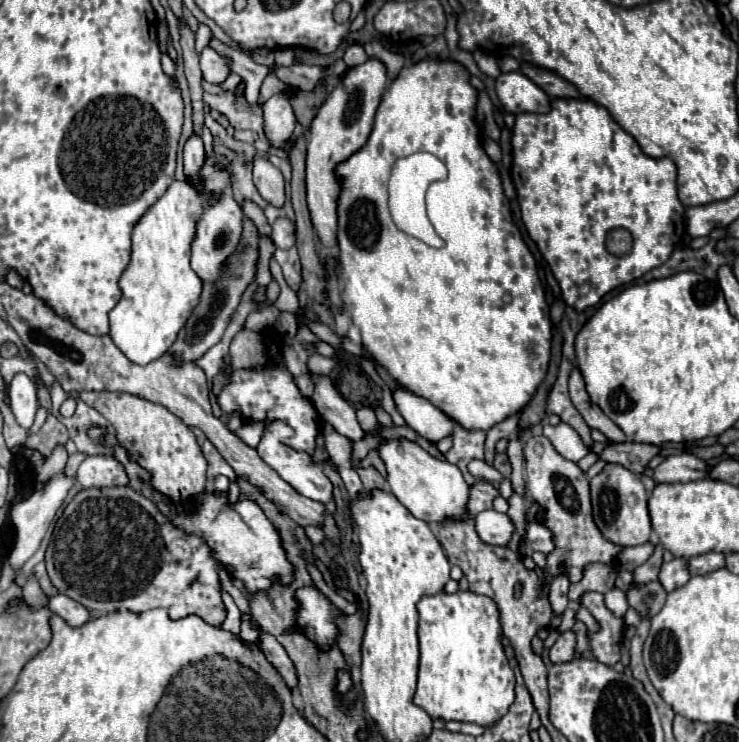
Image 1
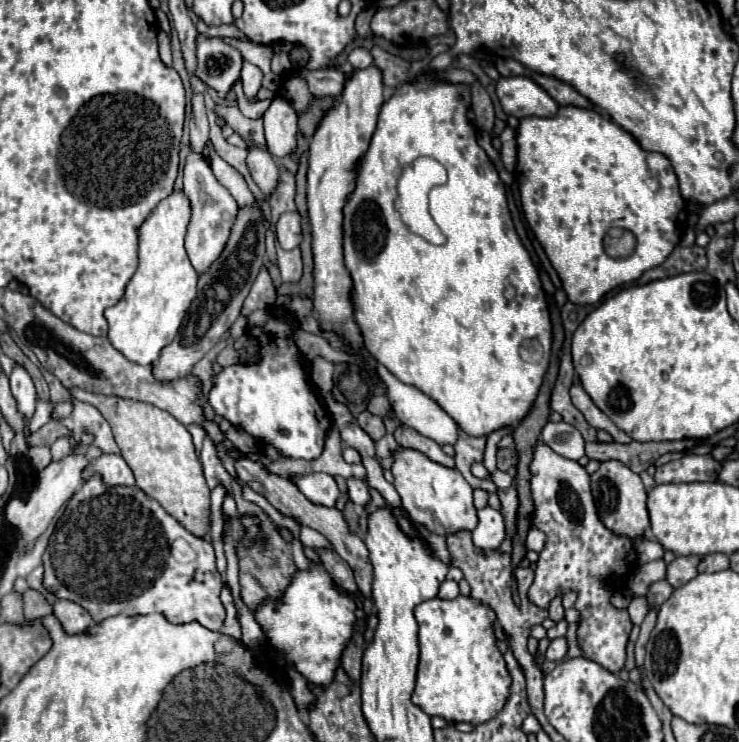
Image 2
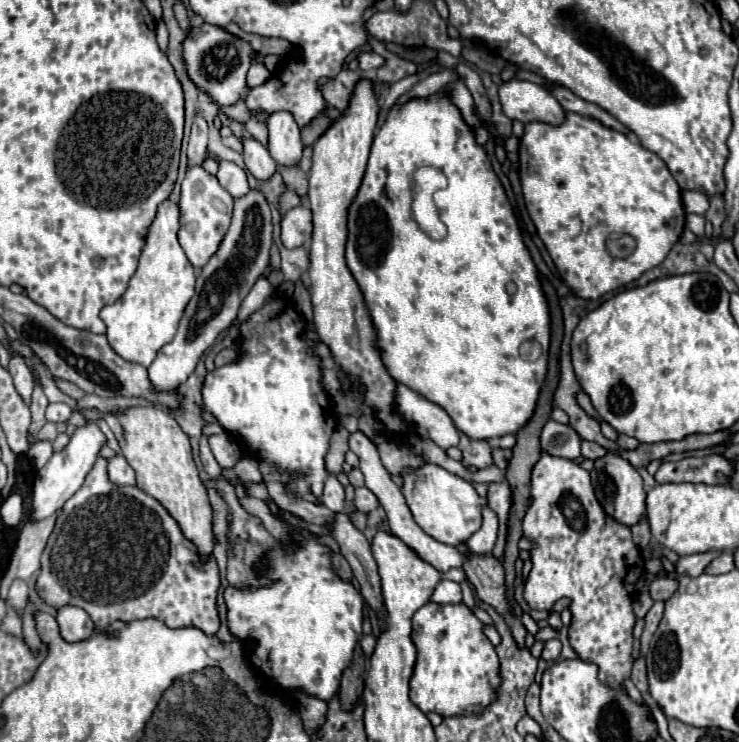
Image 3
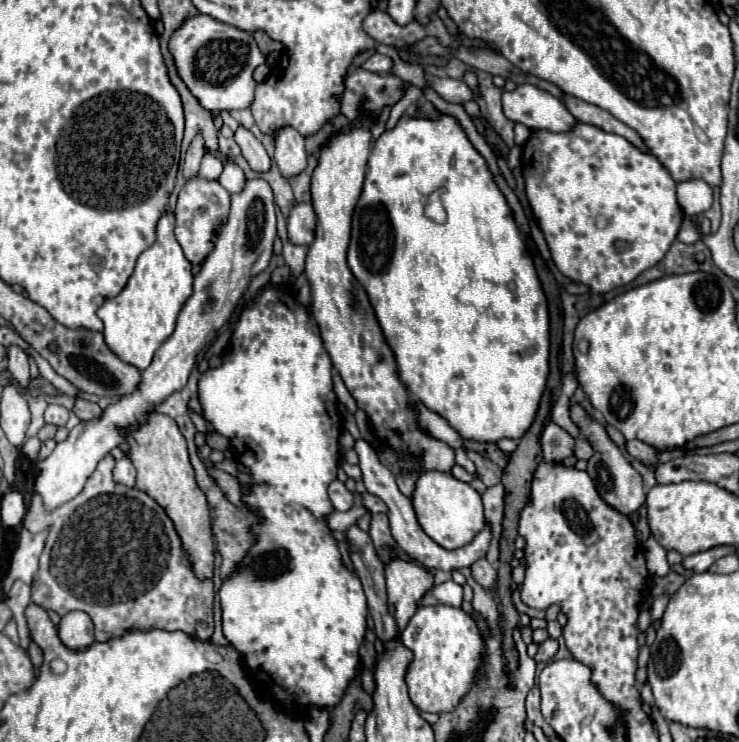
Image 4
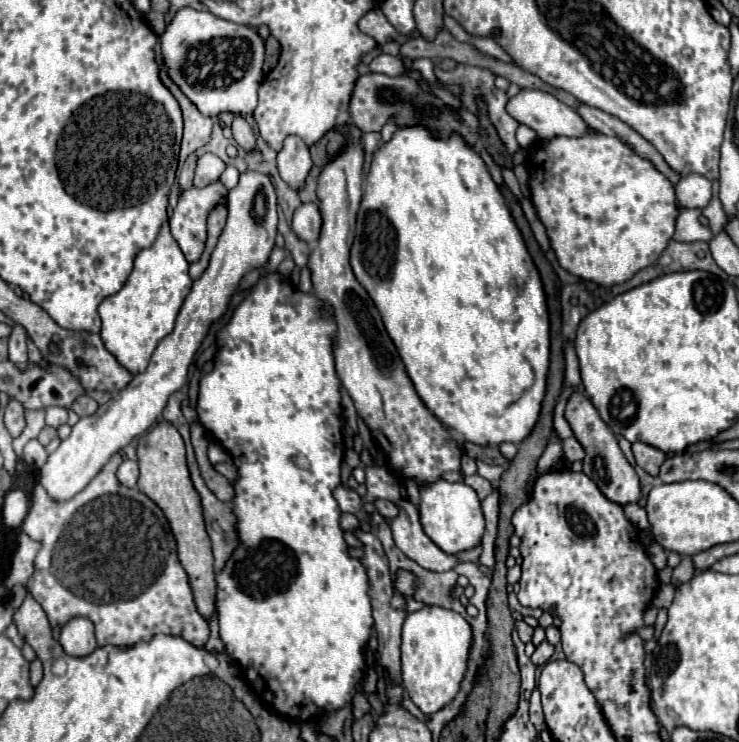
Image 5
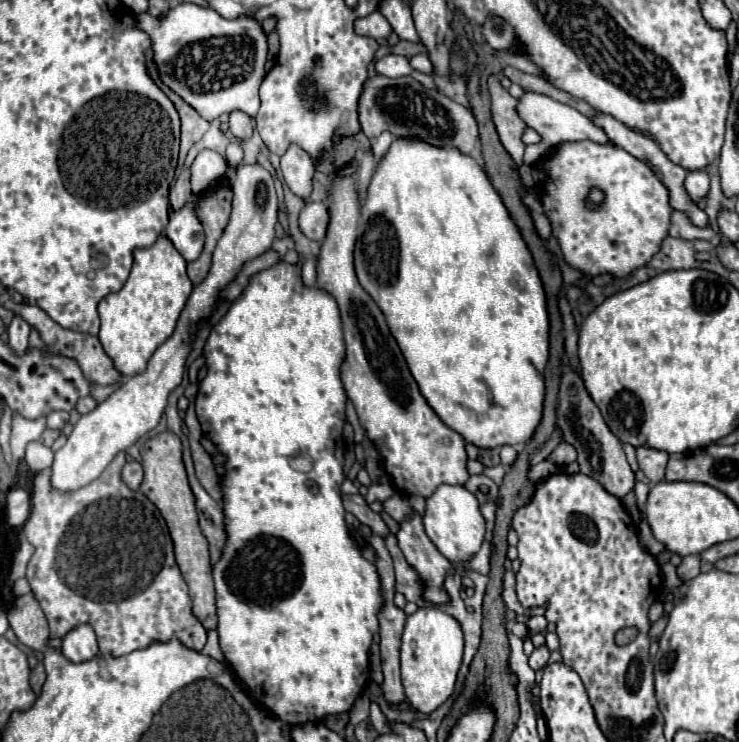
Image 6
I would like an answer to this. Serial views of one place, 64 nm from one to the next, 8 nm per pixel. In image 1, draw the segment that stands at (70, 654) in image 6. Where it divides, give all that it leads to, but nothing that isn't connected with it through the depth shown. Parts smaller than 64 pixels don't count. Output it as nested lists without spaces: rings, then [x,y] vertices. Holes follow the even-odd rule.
[[[60,594],[50,598],[50,612],[58,614],[72,628],[80,628],[90,620],[90,612],[82,604],[68,600],[68,596],[60,596]]]

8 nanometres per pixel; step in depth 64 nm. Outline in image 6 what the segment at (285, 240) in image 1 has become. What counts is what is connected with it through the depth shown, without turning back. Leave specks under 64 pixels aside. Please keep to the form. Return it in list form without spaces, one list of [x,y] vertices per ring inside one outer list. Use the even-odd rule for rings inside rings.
[[[306,202],[302,214],[300,214],[300,228],[302,232],[314,240],[322,242],[326,238],[326,228],[330,222],[330,212],[324,202]]]

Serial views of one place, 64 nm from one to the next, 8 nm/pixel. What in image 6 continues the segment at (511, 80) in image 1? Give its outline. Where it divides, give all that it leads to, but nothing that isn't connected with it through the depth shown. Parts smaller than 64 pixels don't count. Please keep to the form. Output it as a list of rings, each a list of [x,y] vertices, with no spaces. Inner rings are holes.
[[[524,92],[524,96],[520,98],[520,118],[530,126],[534,128],[540,136],[542,136],[542,142],[534,146],[534,150],[526,150],[524,154],[524,162],[526,164],[534,164],[538,162],[540,158],[544,158],[548,154],[548,148],[550,146],[558,146],[562,142],[582,142],[582,140],[590,140],[590,142],[596,142],[596,144],[610,144],[610,138],[606,136],[606,132],[592,124],[592,120],[584,114],[580,114],[578,110],[574,110],[572,106],[568,104],[562,104],[562,102],[556,102],[544,94],[534,94],[534,92]]]

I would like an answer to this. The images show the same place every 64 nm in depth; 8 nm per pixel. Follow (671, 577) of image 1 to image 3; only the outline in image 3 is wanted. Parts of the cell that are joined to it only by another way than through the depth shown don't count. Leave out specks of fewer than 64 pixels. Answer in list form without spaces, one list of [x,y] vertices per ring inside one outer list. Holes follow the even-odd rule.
[[[712,550],[712,552],[704,552],[704,554],[690,554],[690,556],[682,556],[676,564],[678,574],[684,576],[700,576],[704,572],[704,568],[716,558],[720,556],[720,552]]]

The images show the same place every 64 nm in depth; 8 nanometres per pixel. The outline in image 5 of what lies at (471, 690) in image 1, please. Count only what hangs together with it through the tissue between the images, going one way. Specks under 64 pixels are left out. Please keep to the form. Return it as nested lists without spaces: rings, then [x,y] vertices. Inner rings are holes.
[[[424,606],[406,616],[402,630],[402,684],[410,700],[424,714],[438,712],[458,694],[460,682],[466,674],[470,642],[472,630],[468,628],[468,622],[452,610]]]

